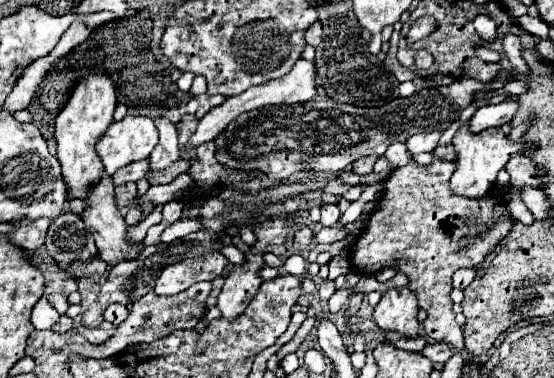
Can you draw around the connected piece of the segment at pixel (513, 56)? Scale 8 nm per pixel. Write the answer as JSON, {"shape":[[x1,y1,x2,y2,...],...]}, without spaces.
{"shape":[[508,33,508,35,504,35,502,45,504,45,504,53,506,53,508,61,512,63,514,71,516,71,520,77,528,77,528,75,530,75,530,67,526,65,524,57,522,57,522,53,520,53,520,37]]}

